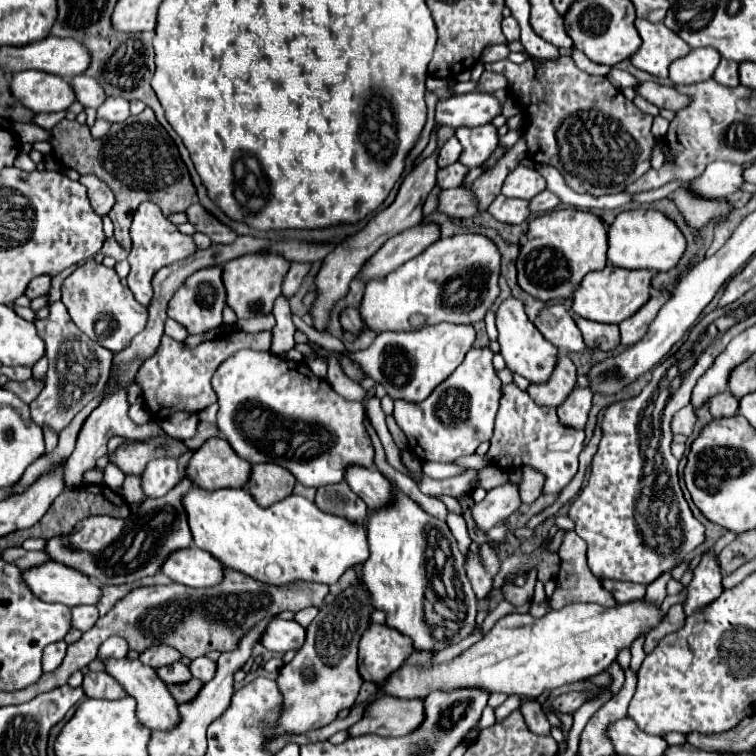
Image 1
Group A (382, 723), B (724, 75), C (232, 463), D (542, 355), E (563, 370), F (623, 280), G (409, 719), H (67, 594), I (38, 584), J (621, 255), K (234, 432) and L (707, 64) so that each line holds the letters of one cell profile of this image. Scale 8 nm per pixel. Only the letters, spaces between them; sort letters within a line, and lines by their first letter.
A G
B
C
D
E
F
H I
J
K
L

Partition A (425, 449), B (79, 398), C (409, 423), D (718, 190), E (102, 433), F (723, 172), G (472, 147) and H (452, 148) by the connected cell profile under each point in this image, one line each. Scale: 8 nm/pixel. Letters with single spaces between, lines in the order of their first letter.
A C
B
D F
E
G
H

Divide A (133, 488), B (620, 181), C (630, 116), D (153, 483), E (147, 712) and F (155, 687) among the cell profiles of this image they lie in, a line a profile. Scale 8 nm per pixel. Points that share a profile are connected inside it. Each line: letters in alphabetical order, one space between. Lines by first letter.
A
B C
D
E F

